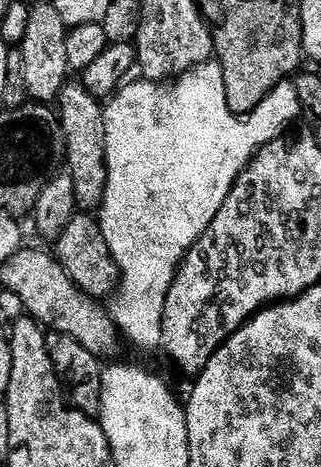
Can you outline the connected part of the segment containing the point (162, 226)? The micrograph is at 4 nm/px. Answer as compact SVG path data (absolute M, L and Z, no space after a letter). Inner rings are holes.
M204 63L170 83L147 81L143 85L124 84L102 110L105 180L102 198L97 205L97 233L117 270L115 304L111 311L109 309L109 317L114 328L127 337L147 337L150 333L152 336L158 330L161 304L179 261L207 229L207 224L213 220L251 158L271 141L280 140L290 121L300 120L301 98L290 80L279 82L271 92L263 89L265 99L255 109L247 105L250 113L243 116L235 114L235 105L227 105L231 97L223 100L221 83L225 80L227 65L218 73L214 64Z

